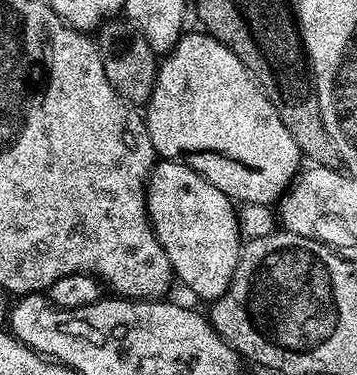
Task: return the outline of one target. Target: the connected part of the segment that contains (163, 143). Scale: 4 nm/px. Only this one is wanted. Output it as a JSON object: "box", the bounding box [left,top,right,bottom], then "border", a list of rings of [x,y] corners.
{"box":[146,33,302,203],"border":[[[199,33],[181,34],[172,49],[159,59],[156,83],[146,103],[152,146],[161,159],[184,162],[237,203],[279,203],[302,166],[298,144],[294,144],[294,136],[286,132],[286,124],[282,124],[278,112],[274,112],[274,104],[270,104],[260,85],[248,75],[242,60],[211,34]]]}

